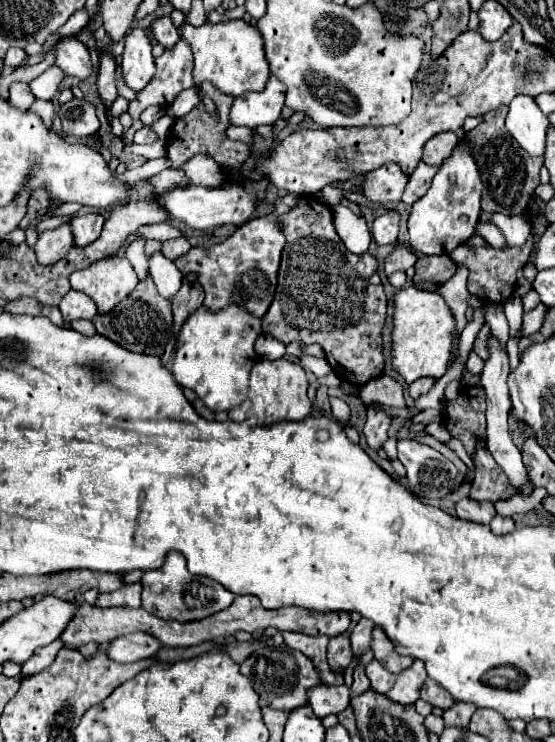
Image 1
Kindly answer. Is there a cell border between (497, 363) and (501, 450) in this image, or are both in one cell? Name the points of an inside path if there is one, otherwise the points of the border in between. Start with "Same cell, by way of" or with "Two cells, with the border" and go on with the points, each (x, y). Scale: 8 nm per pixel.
Same cell, by way of (497, 384)

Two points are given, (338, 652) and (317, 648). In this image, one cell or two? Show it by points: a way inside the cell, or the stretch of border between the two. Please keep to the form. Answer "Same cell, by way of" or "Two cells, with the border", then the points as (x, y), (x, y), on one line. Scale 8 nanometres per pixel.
Two cells, with the border (330, 638), (327, 649), (327, 659), (330, 668), (336, 674), (343, 674)

